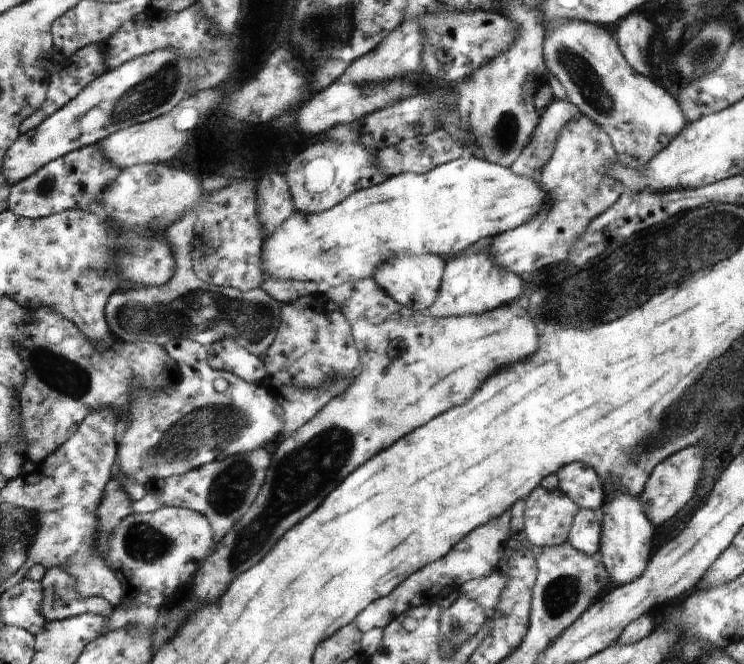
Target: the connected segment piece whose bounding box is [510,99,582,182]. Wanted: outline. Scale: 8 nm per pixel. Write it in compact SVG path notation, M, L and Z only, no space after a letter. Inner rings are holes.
M552 101L552 104L543 110L541 124L534 129L529 144L525 146L524 152L510 170L513 170L514 174L522 175L522 178L530 178L537 182L542 170L553 158L560 130L580 114L581 108L574 106L570 101Z

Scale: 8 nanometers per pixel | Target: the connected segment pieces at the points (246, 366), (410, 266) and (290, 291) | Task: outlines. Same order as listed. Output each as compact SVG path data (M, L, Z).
M232 338L218 341L209 347L210 364L218 370L228 370L245 379L246 382L258 384L266 376L266 364L262 356L248 352L246 348L238 346Z
M438 255L398 256L390 258L373 279L402 306L410 306L416 311L421 311L430 308L438 300L446 268L445 260Z
M264 274L264 284L262 284L262 290L266 290L266 294L285 304L296 302L300 296L308 296L308 294L314 294L314 292L319 292L321 289L322 287L316 282L276 280L270 274Z

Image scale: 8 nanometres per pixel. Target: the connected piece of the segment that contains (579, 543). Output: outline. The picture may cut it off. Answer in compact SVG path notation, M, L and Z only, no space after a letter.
M581 508L574 517L568 542L574 547L574 550L581 551L582 554L598 555L601 530L601 520L598 520L596 510Z

